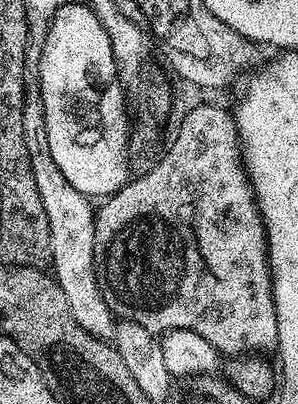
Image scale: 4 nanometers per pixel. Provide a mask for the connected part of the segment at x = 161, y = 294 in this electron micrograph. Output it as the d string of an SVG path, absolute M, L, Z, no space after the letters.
M202 103L199 107L194 107L190 112L185 112L182 115L182 123L178 127L176 137L166 148L162 156L151 166L149 169L143 170L139 179L131 178L126 186L120 188L105 200L106 203L101 208L97 208L95 217L95 269L98 273L99 285L102 287L104 293L104 301L108 305L108 309L114 312L119 320L126 320L134 322L136 325L142 326L146 330L153 333L165 333L167 331L191 331L192 333L200 333L200 337L204 337L204 341L218 350L223 356L226 357L245 357L251 353L266 353L262 351L273 352L278 345L278 322L276 321L276 305L274 304L274 276L270 274L270 252L266 246L266 225L262 222L262 215L258 211L258 200L254 198L254 188L250 186L250 177L246 173L244 166L244 148L238 138L238 126L234 120L233 114L229 110L226 111L222 107L217 107L214 103Z

